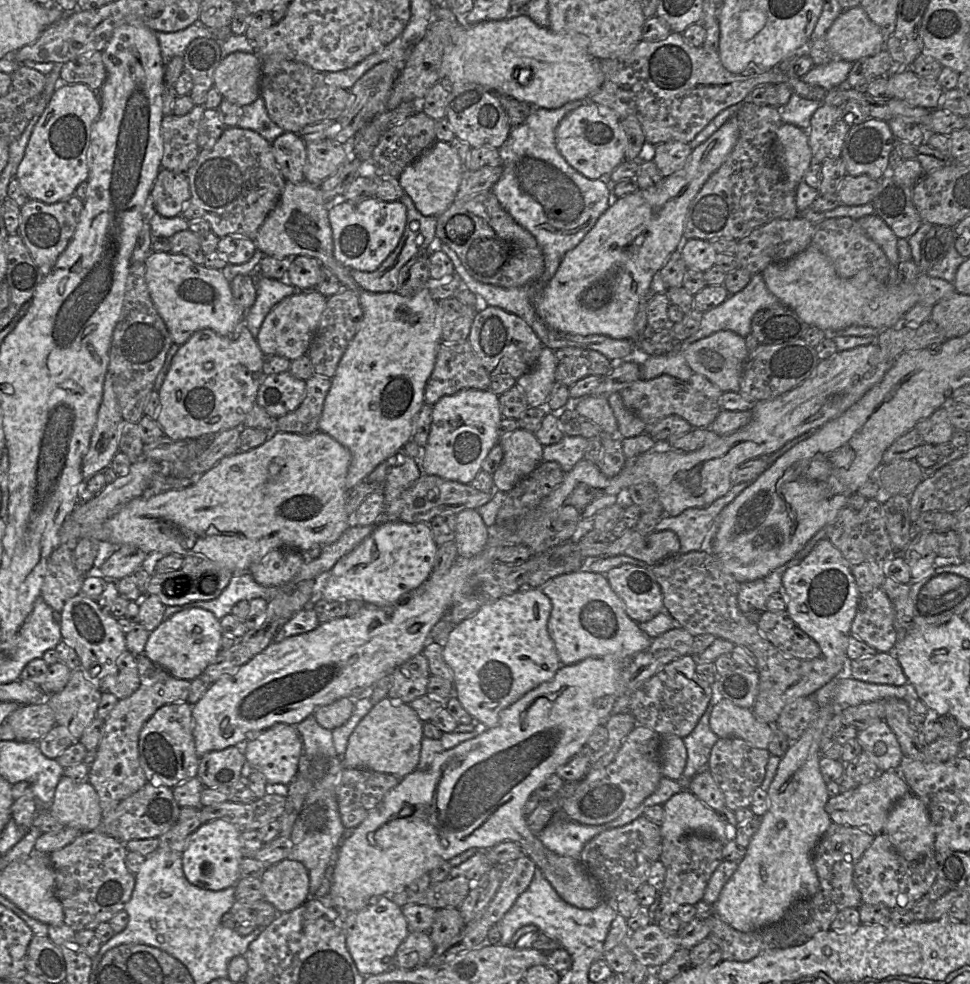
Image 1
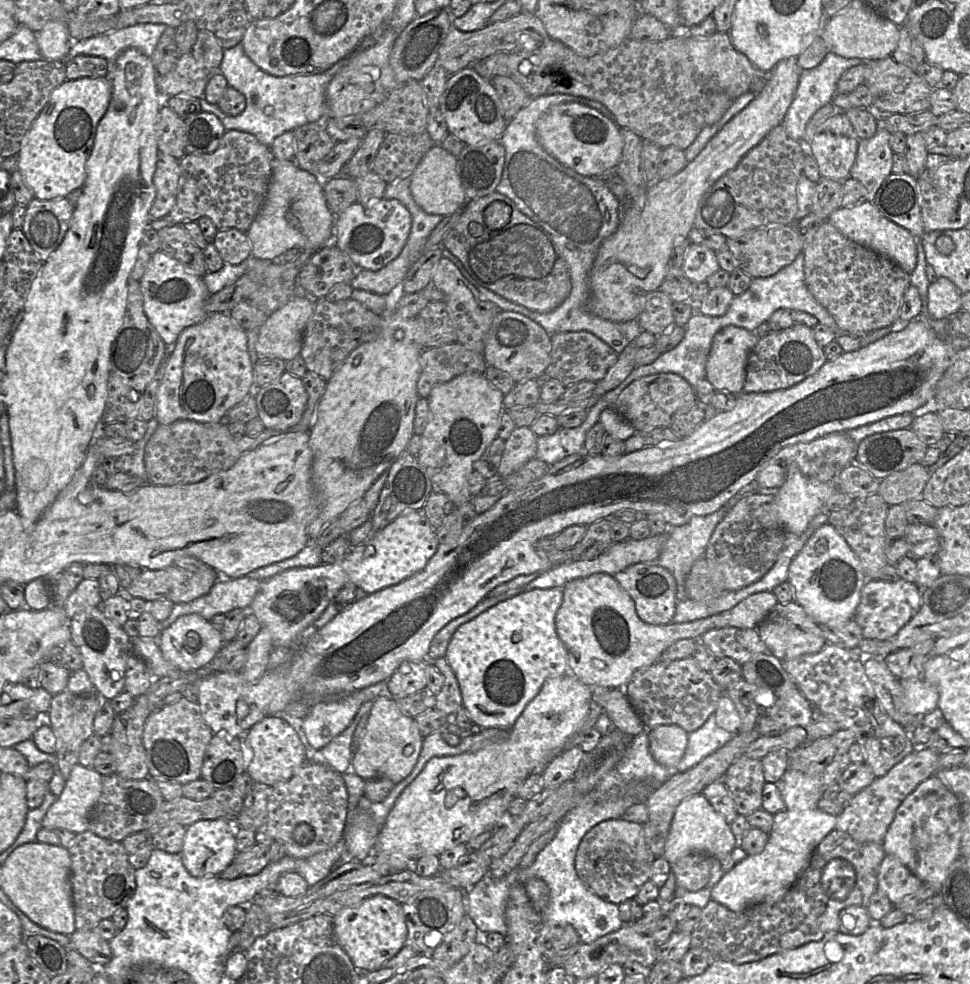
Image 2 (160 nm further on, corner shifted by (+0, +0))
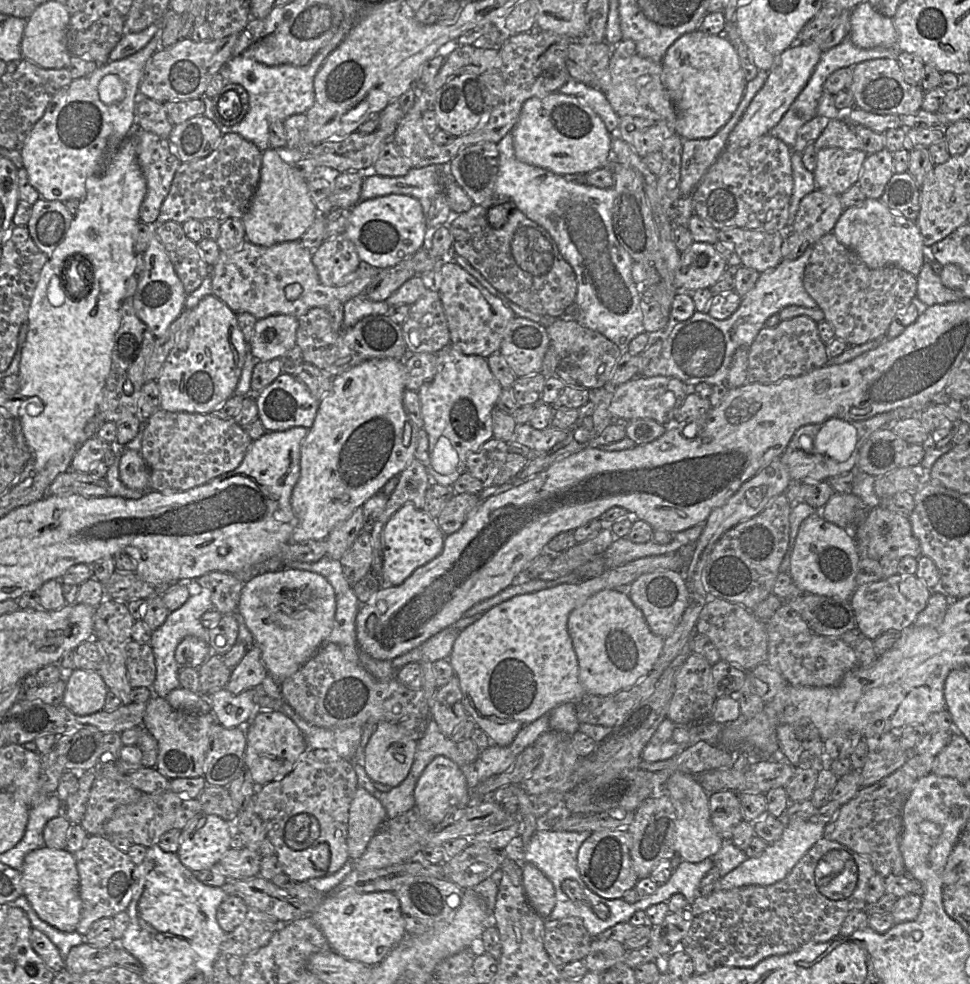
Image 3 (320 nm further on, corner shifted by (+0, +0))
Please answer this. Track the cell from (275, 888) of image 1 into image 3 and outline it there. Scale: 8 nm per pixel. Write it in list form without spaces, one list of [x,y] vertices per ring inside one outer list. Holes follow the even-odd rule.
[[[301,882],[297,883],[294,896],[301,901],[319,902],[310,917],[326,937],[331,949],[347,960],[374,966],[406,935],[400,902],[393,892],[354,892],[343,897],[334,897],[318,892],[307,882]]]

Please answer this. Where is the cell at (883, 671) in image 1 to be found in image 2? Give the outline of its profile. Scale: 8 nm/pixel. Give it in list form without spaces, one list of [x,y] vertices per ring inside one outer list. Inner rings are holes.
[[[927,638],[914,646],[898,649],[884,657],[891,673],[899,680],[922,678],[923,665],[932,655],[937,638]]]

